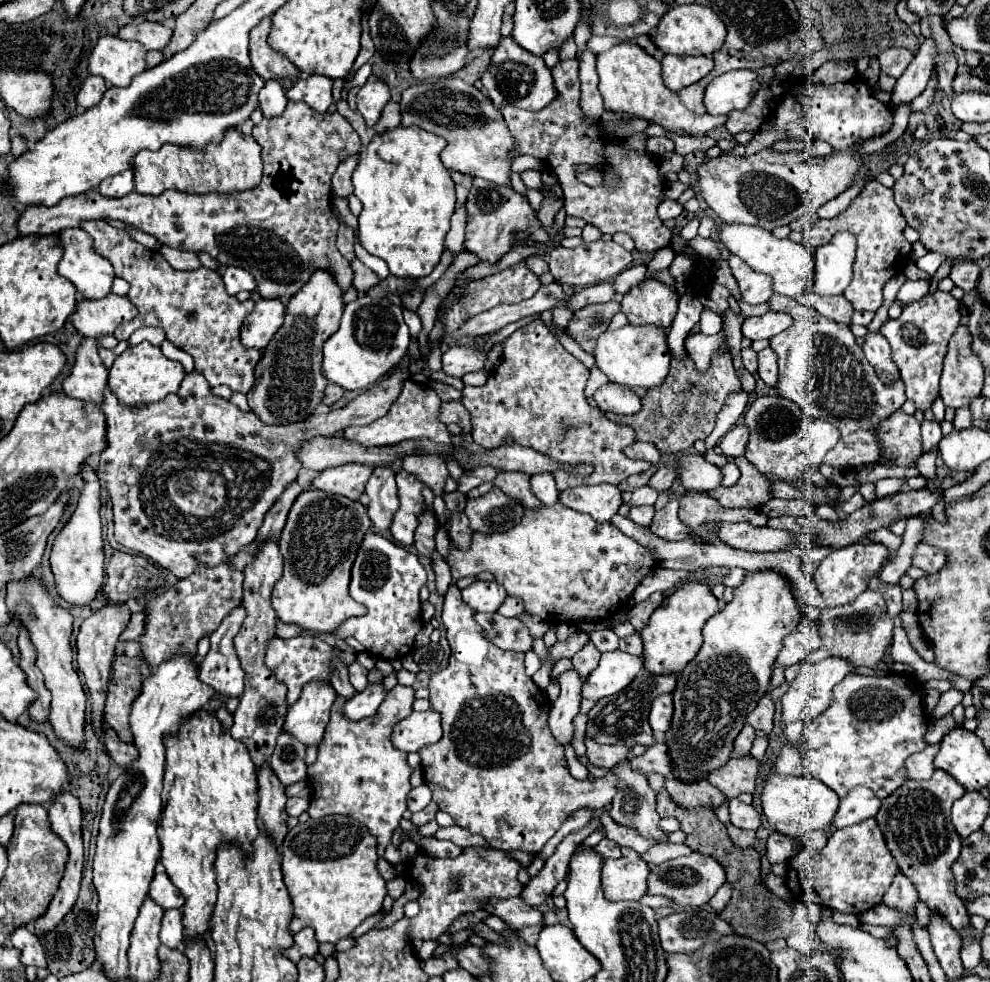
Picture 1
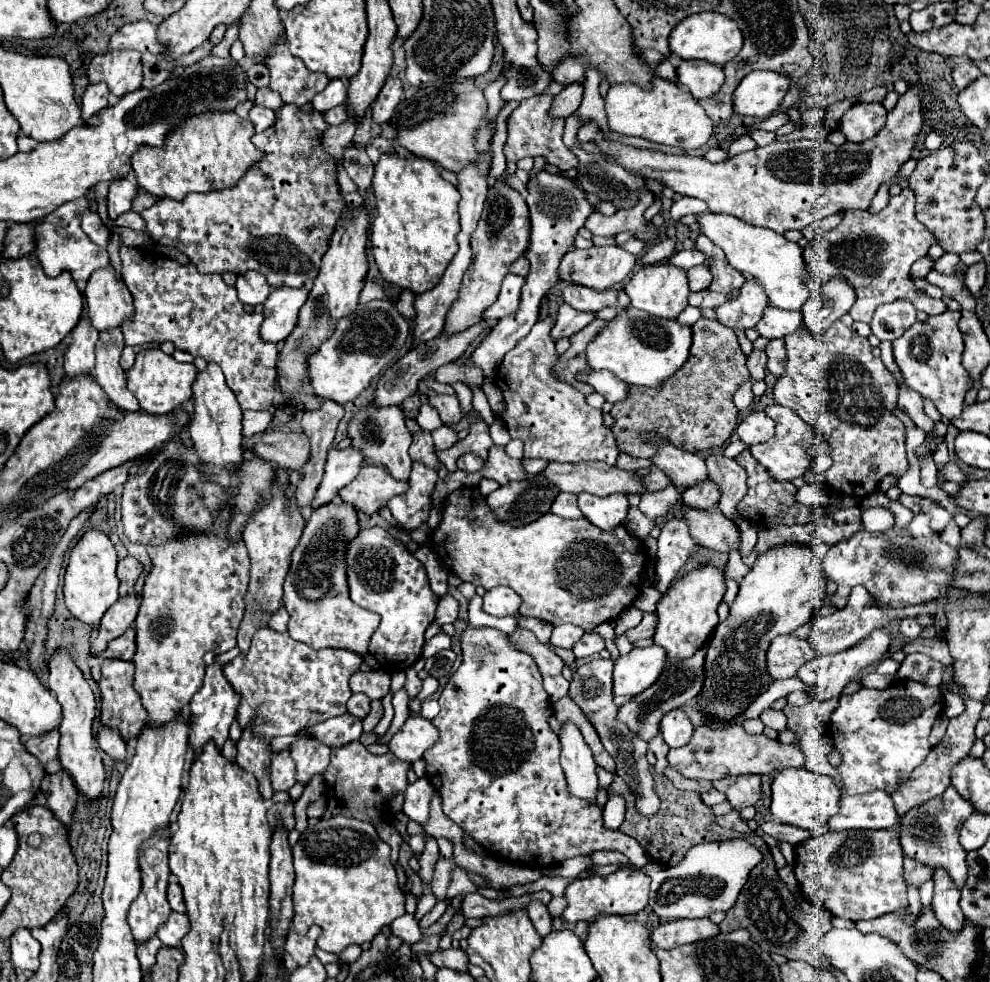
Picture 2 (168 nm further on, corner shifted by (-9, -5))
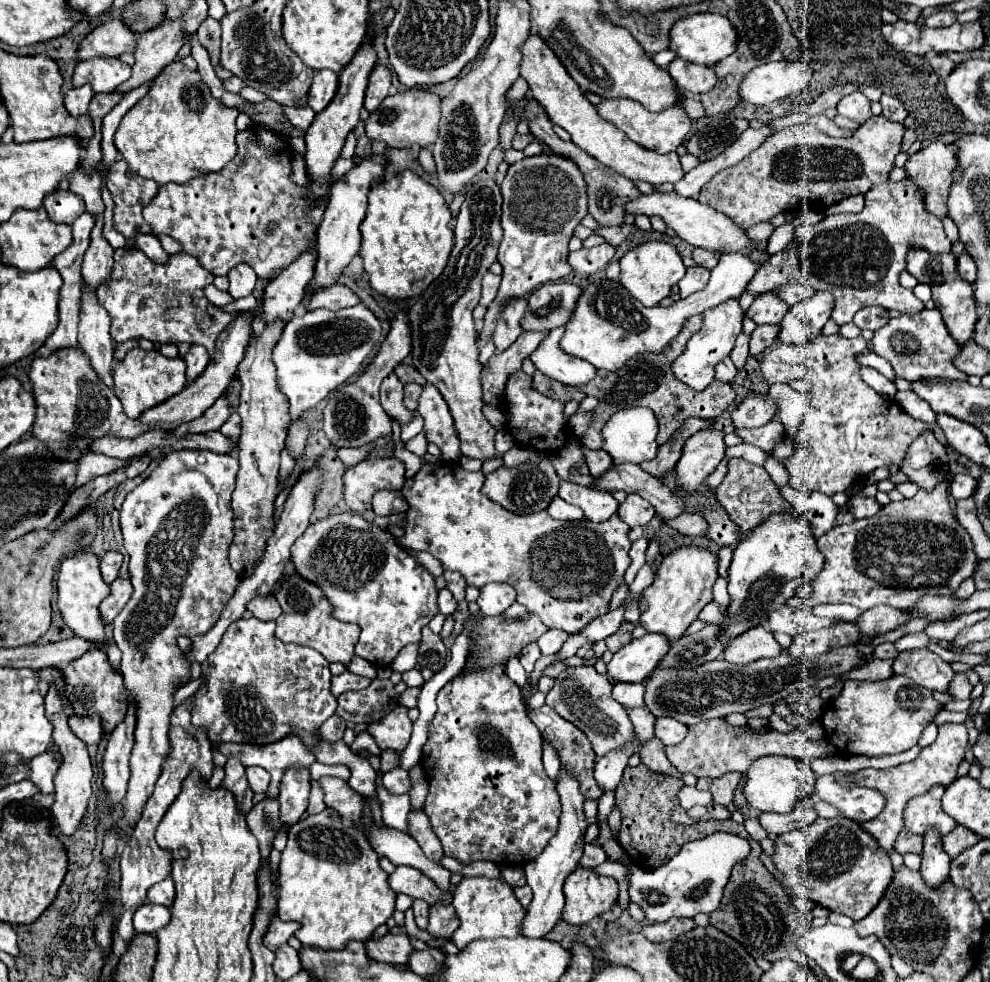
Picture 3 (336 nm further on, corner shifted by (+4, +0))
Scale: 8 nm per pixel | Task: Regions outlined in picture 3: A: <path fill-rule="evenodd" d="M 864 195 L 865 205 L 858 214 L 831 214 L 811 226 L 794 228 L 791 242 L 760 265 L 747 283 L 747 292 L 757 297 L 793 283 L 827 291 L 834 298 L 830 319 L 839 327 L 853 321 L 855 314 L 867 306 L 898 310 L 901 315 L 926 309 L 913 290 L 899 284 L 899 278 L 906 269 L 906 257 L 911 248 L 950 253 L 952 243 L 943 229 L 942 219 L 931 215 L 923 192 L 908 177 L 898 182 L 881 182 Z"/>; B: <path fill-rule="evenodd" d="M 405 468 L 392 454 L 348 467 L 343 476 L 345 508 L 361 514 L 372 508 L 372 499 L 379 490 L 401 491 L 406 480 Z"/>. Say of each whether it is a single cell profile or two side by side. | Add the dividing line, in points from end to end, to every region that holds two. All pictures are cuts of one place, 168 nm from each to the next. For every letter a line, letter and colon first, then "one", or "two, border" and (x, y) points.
A: one
B: one

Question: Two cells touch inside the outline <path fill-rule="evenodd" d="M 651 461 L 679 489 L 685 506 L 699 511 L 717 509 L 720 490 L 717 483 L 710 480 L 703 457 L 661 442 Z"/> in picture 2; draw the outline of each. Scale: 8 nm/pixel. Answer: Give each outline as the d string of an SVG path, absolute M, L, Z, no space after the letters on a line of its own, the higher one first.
M658 443L657 454L651 460L653 466L663 471L679 491L695 487L709 478L703 457L697 453L684 451L669 445Z
M710 478L704 483L683 489L680 492L681 499L687 507L695 508L699 511L717 509L720 490L718 490L717 483L710 480Z

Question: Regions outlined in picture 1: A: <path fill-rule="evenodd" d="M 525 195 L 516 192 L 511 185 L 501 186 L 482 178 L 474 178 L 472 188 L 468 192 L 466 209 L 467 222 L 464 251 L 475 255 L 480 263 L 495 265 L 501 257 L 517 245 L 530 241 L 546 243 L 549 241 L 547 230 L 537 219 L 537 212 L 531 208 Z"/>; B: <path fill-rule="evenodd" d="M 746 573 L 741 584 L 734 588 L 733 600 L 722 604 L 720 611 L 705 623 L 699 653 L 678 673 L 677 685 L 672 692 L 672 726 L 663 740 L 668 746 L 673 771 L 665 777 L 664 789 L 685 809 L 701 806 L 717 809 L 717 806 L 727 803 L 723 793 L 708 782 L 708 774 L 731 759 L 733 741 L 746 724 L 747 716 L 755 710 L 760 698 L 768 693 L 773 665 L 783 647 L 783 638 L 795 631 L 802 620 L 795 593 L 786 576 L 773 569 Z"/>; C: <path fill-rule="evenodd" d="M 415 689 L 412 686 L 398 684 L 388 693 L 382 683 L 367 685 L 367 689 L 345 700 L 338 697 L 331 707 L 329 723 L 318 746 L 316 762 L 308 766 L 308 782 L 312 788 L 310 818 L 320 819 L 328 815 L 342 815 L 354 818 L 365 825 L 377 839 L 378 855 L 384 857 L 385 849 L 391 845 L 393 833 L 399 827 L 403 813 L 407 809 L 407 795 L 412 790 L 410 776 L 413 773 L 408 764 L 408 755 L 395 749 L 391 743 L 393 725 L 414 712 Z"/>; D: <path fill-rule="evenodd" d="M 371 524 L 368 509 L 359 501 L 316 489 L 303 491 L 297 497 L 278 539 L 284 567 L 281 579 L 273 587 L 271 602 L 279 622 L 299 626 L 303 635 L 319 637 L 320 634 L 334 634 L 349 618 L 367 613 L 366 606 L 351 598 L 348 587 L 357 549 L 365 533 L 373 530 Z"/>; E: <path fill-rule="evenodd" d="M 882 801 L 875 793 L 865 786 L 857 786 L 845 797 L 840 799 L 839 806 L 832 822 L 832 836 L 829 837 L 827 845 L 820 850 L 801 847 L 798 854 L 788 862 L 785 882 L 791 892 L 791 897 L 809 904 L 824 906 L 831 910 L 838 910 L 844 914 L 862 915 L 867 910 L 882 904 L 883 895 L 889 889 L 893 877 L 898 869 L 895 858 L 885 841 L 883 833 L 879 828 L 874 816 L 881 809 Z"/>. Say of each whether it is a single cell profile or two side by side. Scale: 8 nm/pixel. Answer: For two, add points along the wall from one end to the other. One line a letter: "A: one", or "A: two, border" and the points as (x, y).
A: one
B: two, border (671, 774), (681, 780), (690, 782), (697, 777), (704, 777), (706, 779)
C: two, border (386, 693), (373, 714), (356, 721), (348, 720), (340, 712), (340, 707), (345, 700)
D: one
E: two, border (873, 818), (863, 819), (860, 822), (832, 830)

